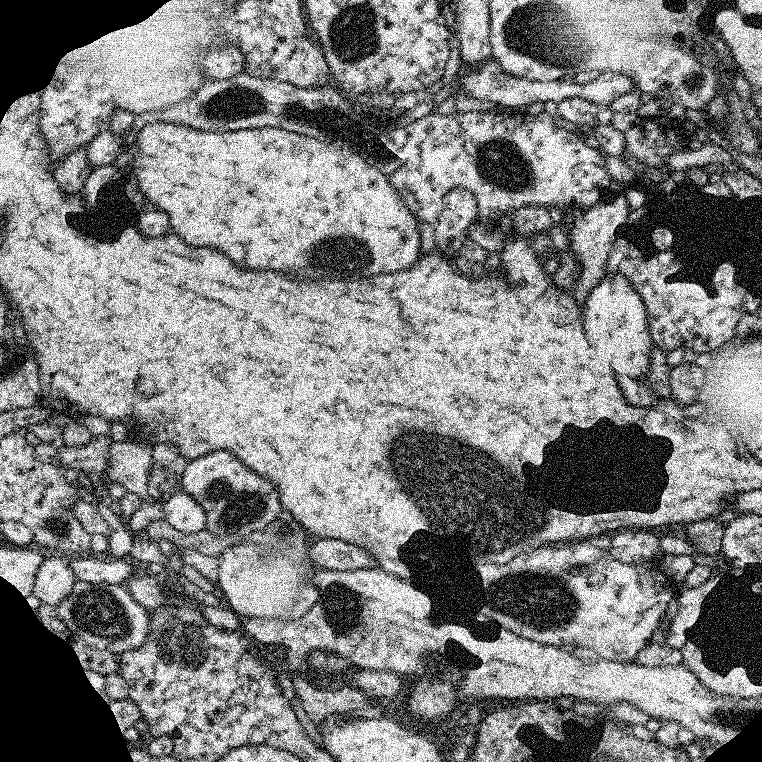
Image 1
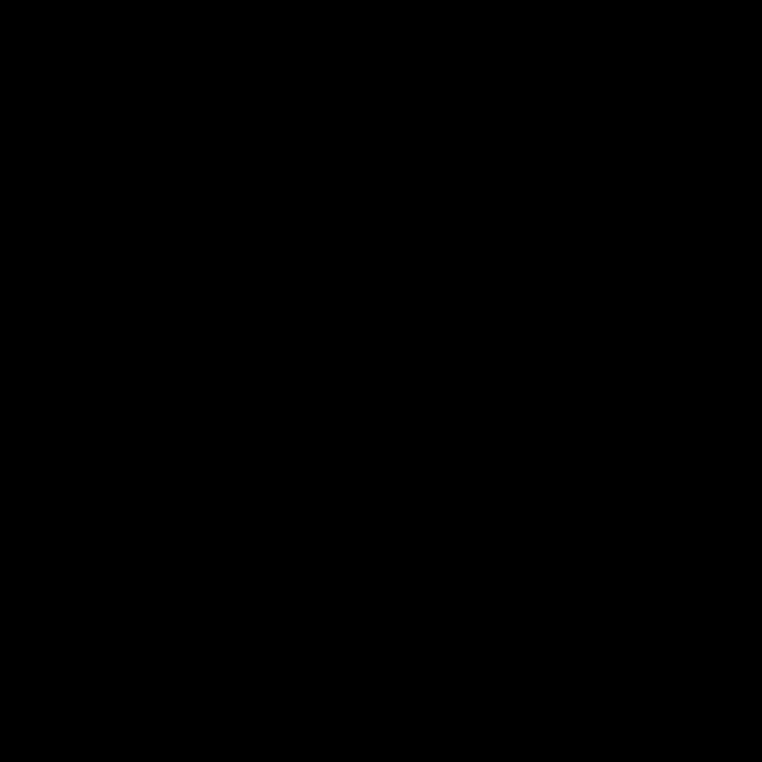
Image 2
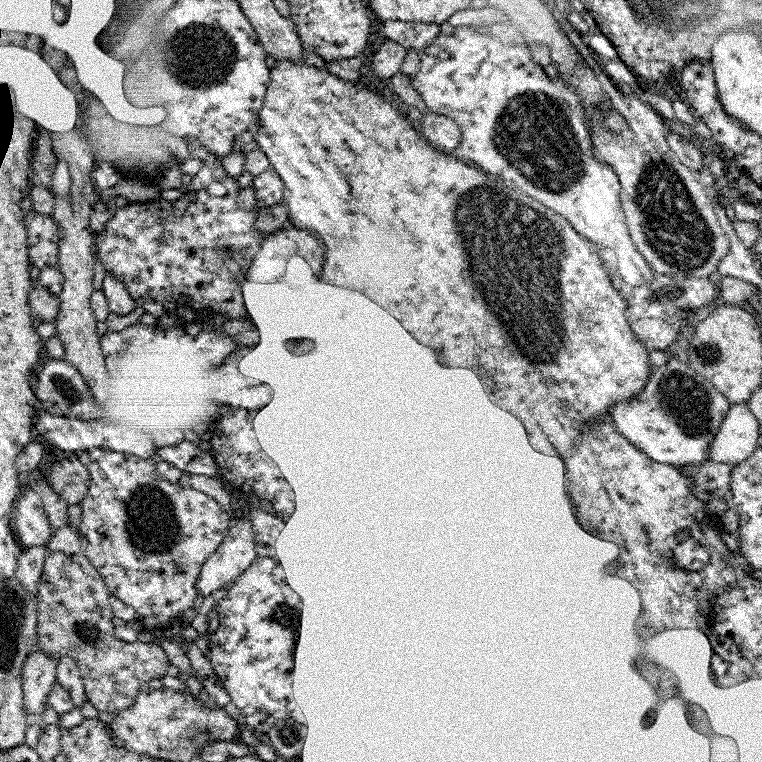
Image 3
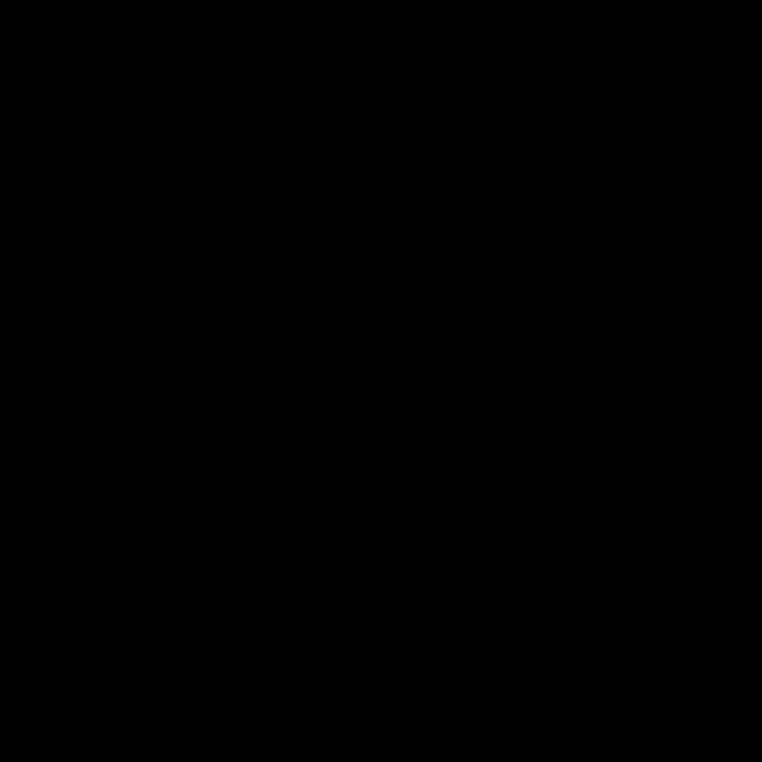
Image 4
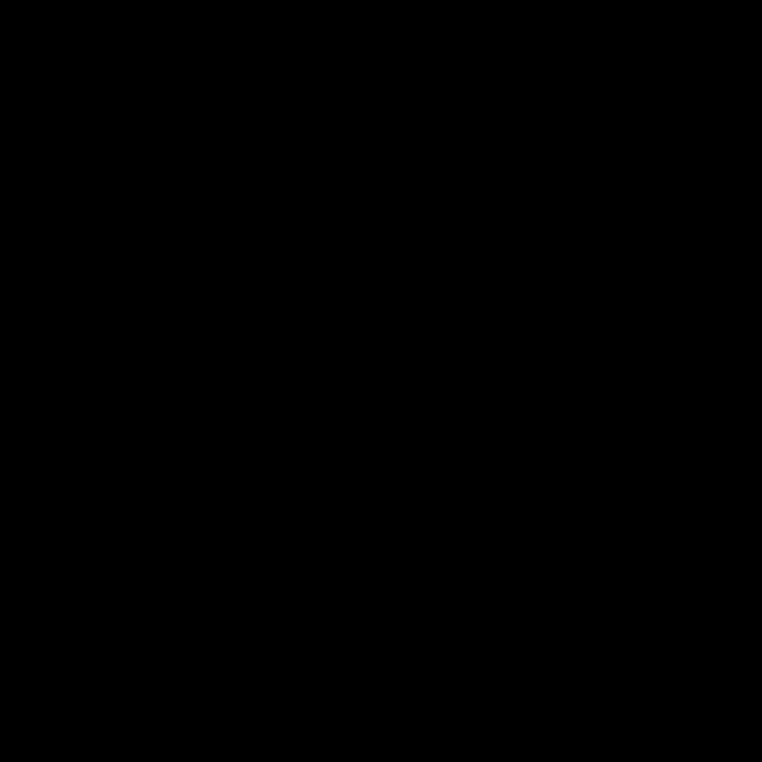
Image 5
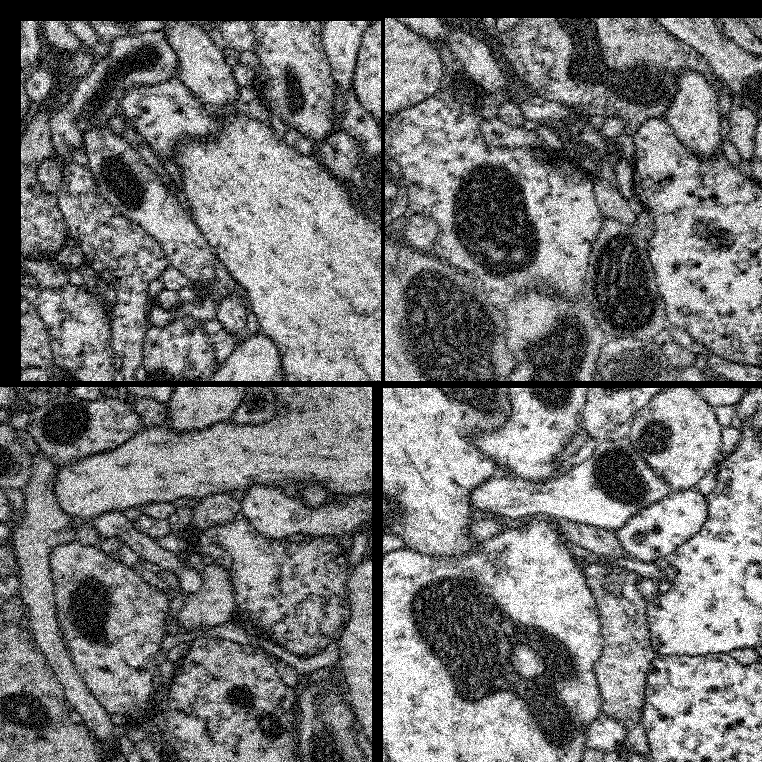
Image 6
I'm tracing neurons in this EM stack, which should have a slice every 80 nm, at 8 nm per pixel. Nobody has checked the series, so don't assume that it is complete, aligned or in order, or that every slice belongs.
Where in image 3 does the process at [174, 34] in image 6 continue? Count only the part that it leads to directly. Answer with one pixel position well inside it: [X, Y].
[280, 36]

